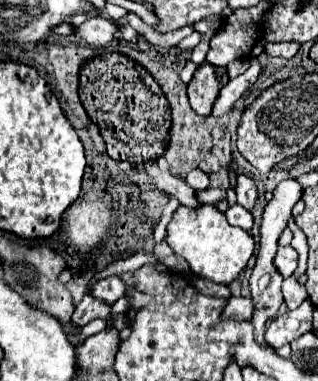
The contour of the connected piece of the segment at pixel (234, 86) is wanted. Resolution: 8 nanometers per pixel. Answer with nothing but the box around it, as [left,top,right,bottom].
[212,58,262,116]

